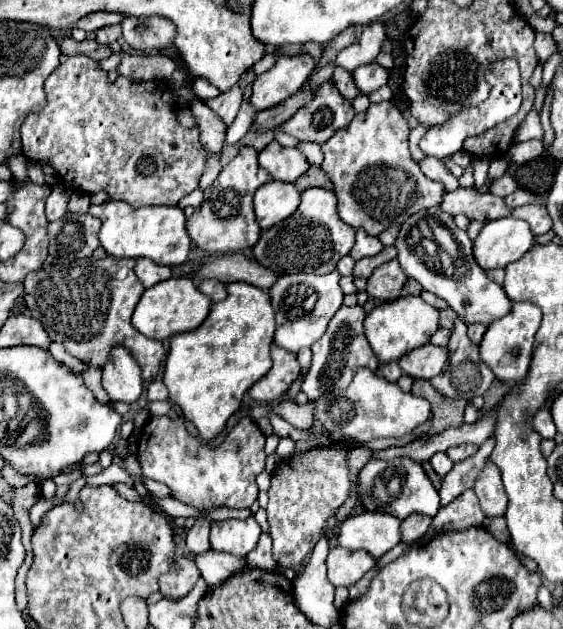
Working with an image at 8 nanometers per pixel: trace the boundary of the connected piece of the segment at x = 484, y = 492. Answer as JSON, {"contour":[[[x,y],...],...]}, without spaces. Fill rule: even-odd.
{"contour":[[[486,462],[484,472],[480,474],[474,492],[478,496],[480,508],[484,510],[484,514],[488,518],[496,518],[496,516],[504,516],[506,514],[506,494],[504,494],[504,486],[500,482],[500,472],[496,470],[496,466],[492,466],[492,462]]]}

